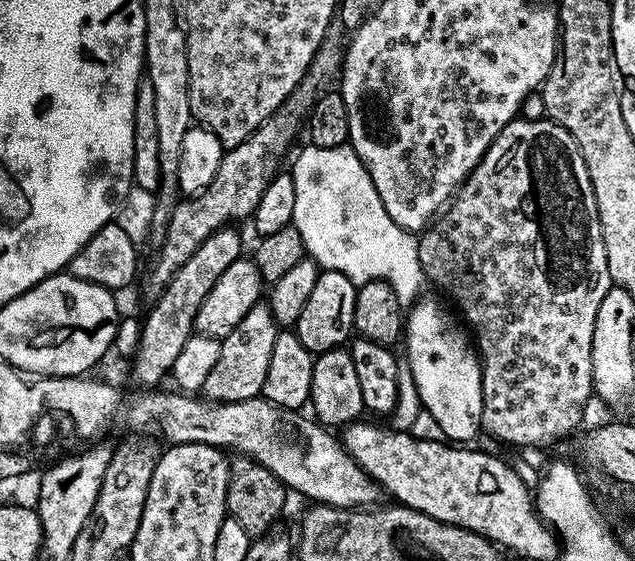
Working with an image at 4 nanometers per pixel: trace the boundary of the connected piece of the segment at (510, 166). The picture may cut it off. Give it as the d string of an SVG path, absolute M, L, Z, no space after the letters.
M517 118L510 121L496 136L496 141L486 150L486 154L480 159L474 171L465 176L459 192L443 209L439 219L419 233L418 237L420 241L418 257L425 281L429 285L437 284L460 307L459 315L474 337L474 347L480 357L482 369L484 409L480 415L480 423L483 431L506 446L552 444L555 440L570 435L579 426L588 399L593 399L594 396L592 386L594 322L598 318L598 306L602 306L602 298L606 298L608 291L614 287L610 266L606 262L606 246L600 229L594 190L578 142L574 142L572 135L561 124L555 124L550 118L539 120Z

